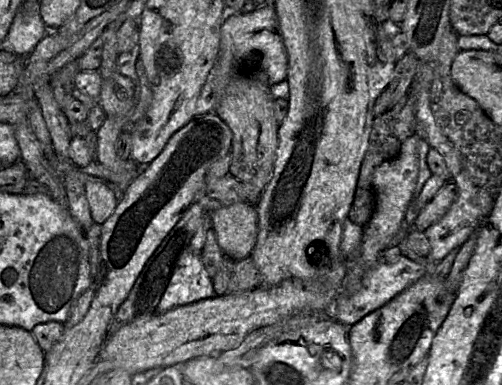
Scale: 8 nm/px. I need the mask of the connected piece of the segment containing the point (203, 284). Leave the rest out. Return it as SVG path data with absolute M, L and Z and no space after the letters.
M189 246L180 256L155 313L165 313L216 296L212 278L205 269L200 252L193 252Z

